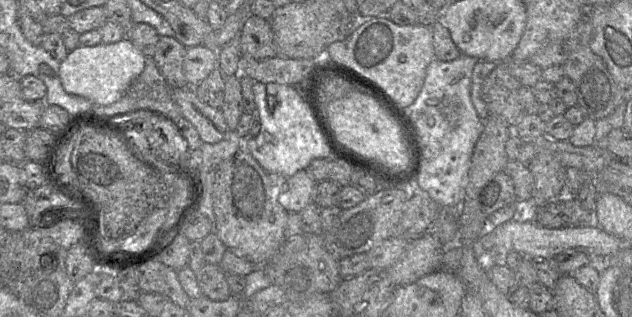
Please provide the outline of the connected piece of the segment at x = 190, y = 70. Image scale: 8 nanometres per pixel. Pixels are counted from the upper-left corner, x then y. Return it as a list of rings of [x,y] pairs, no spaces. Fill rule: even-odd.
[[[205,45],[186,48],[183,70],[189,87],[202,82],[214,69],[218,68],[218,50]]]

